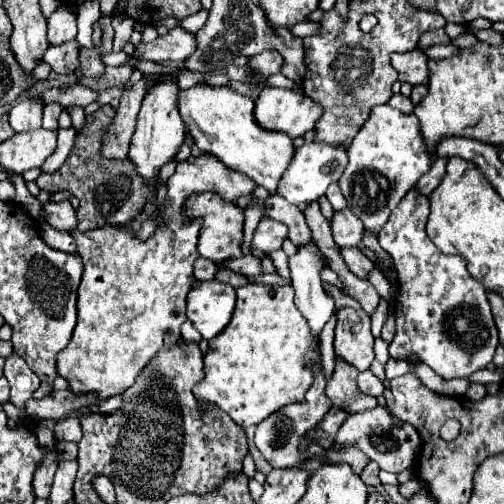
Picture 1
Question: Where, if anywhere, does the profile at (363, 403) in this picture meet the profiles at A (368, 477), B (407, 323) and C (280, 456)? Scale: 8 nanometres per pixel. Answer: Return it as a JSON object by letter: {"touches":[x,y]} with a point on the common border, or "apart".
{"A":"apart","B":"apart","C":{"touches":[326,394]}}

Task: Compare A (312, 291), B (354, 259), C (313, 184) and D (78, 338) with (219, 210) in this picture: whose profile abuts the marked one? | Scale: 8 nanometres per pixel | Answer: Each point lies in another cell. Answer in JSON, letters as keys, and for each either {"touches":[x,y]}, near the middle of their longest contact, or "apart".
{"A":"apart","B":"apart","C":"apart","D":{"touches":[200,216]}}

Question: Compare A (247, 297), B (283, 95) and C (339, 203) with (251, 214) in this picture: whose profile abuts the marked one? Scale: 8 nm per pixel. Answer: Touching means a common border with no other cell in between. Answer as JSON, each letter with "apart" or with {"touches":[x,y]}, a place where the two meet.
{"A":"apart","B":"apart","C":"apart"}

